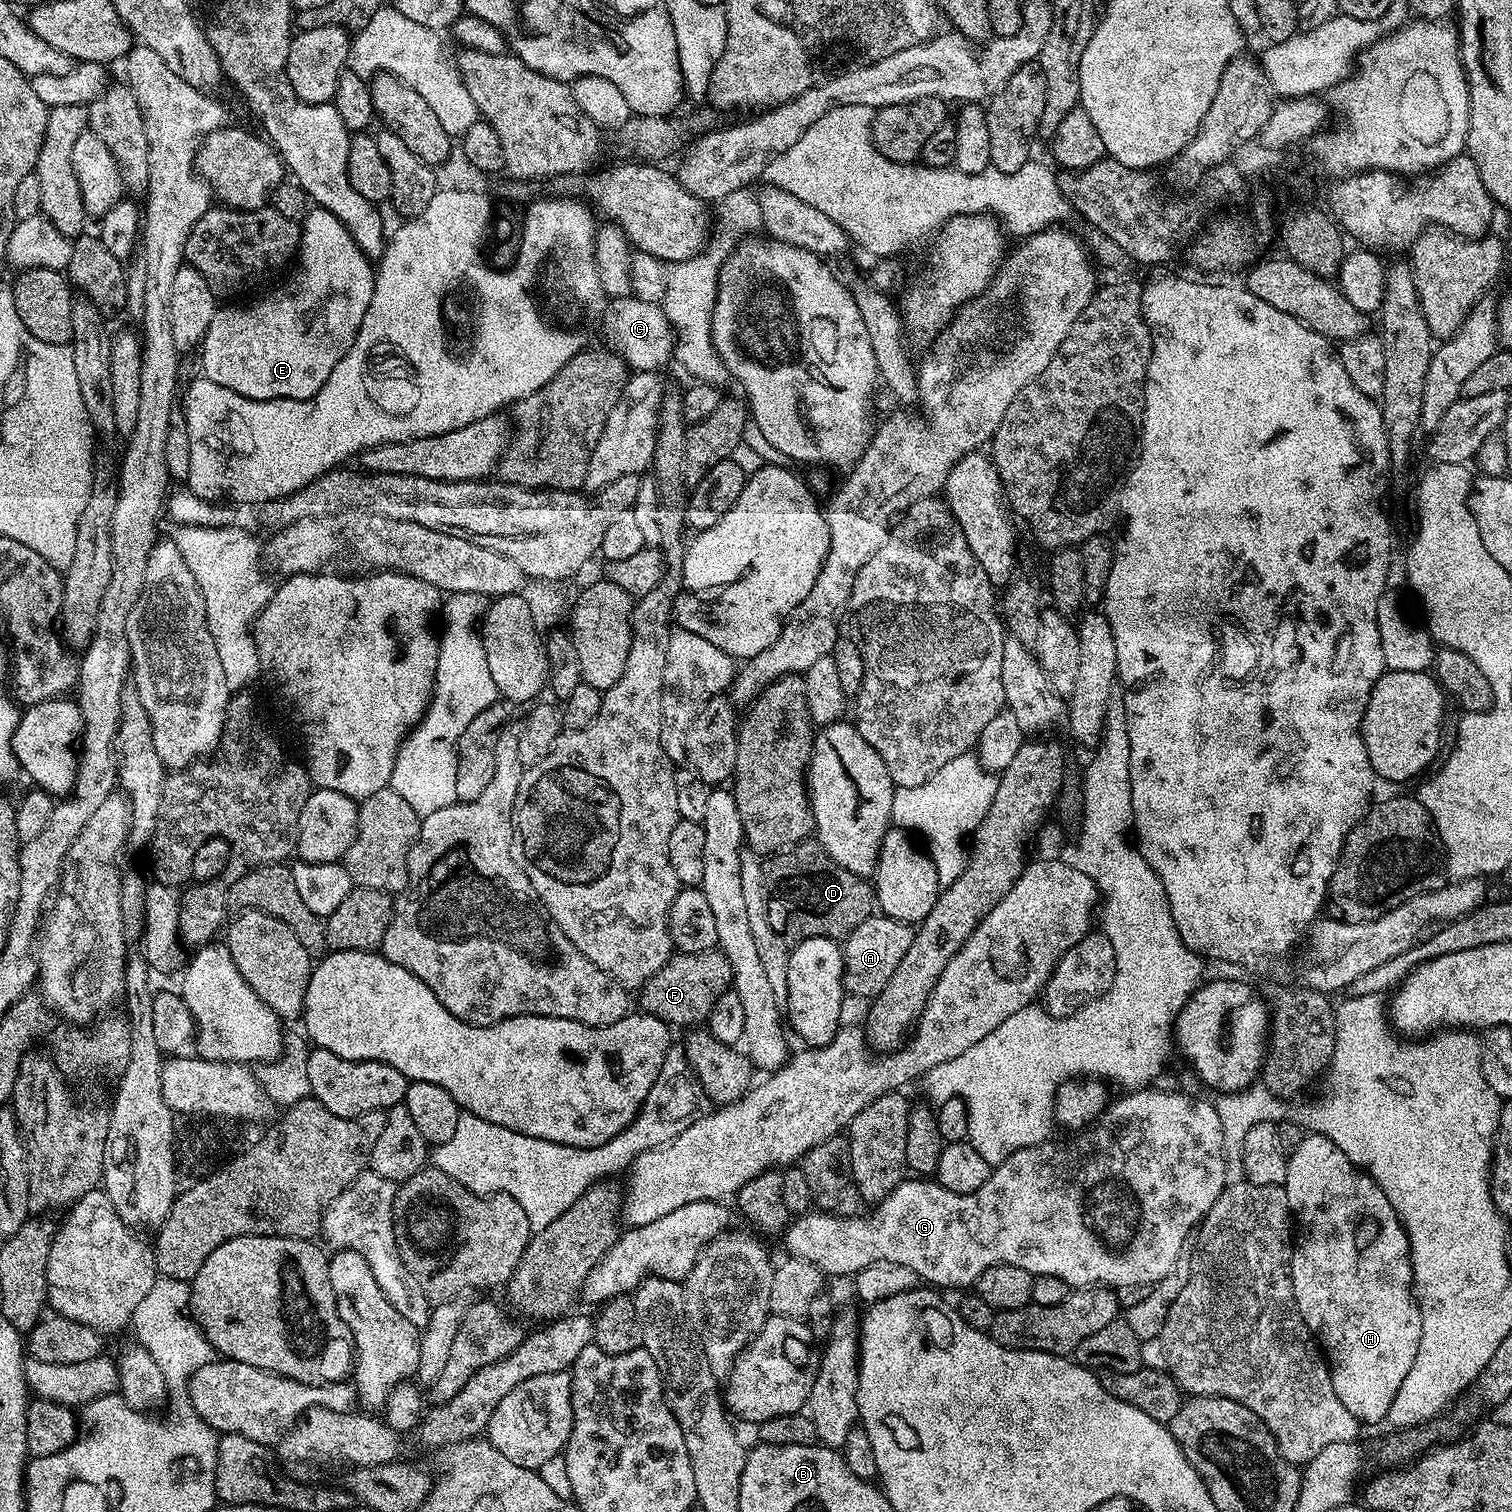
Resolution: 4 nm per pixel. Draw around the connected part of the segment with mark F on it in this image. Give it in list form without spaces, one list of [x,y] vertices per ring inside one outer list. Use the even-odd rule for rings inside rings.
[[[719,950],[711,952],[703,952],[702,954],[686,954],[681,952],[673,955],[671,960],[666,962],[666,966],[662,966],[662,970],[658,970],[658,974],[654,974],[654,978],[646,981],[643,988],[639,989],[640,1004],[645,1013],[649,1016],[657,1016],[659,1020],[663,1020],[669,1026],[675,1024],[692,1024],[688,1026],[696,1026],[699,1022],[707,1021],[710,1010],[714,1010],[714,1004],[718,1002],[718,998],[722,998],[722,994],[729,991],[733,987],[731,964],[728,958]]]

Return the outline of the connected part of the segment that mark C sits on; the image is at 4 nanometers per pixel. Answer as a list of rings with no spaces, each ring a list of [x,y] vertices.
[[[617,296],[607,305],[602,317],[602,332],[613,340],[615,351],[624,358],[629,369],[656,372],[673,359],[674,331],[660,304],[642,302],[637,296]]]

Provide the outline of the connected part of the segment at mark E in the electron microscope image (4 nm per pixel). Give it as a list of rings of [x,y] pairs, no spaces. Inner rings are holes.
[[[319,206],[313,207],[300,224],[299,260],[296,280],[290,281],[285,288],[249,304],[217,307],[198,345],[203,379],[218,382],[218,386],[226,386],[247,400],[309,400],[322,390],[334,366],[338,366],[356,340],[374,294],[376,278],[373,265],[362,254],[358,242],[350,238],[350,232],[330,210]]]

